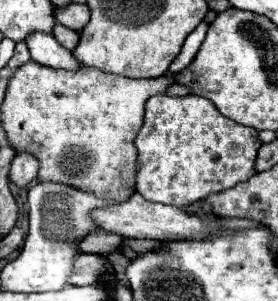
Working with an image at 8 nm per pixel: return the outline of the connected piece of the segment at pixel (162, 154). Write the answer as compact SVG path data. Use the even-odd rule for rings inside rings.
M152 96L146 102L144 124L136 138L140 162L136 188L146 200L184 208L254 176L260 146L256 128L228 120L202 96Z

